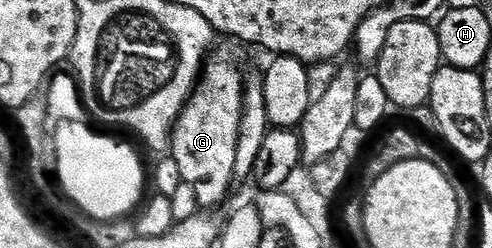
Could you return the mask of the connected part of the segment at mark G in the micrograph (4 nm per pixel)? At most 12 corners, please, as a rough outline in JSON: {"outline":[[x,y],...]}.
{"outline":[[209,64],[171,134],[181,181],[219,205],[241,150],[245,78]]}

